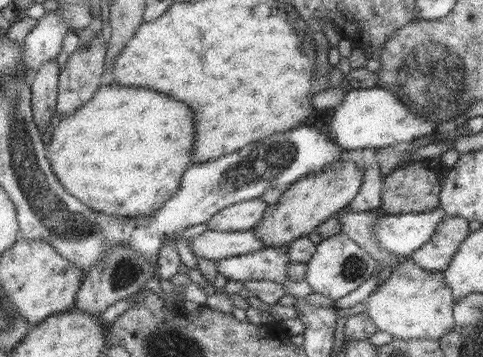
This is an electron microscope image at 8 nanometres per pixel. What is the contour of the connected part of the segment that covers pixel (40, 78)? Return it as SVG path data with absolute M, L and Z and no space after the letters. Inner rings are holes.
M49 60L35 73L31 84L33 123L40 132L46 132L52 115L57 110L59 75L61 70L56 60Z

